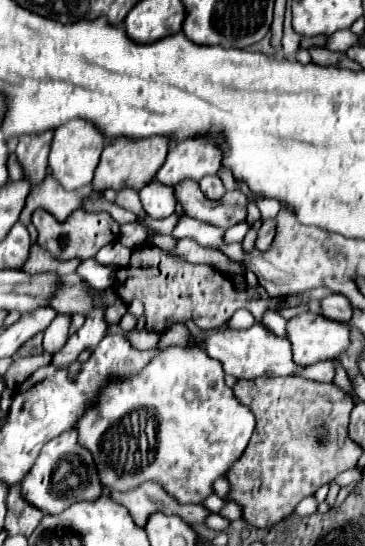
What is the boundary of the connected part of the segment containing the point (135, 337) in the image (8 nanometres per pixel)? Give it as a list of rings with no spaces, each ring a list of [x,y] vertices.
[[[172,322],[166,324],[162,330],[148,330],[148,328],[144,328],[144,330],[130,330],[130,332],[126,332],[126,338],[130,340],[132,348],[150,350],[150,348],[158,348],[158,344],[160,344],[160,340],[162,340],[162,336],[164,336],[164,332],[168,328],[172,328]]]

